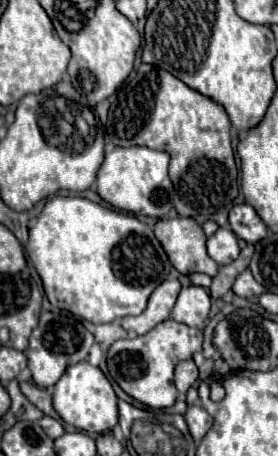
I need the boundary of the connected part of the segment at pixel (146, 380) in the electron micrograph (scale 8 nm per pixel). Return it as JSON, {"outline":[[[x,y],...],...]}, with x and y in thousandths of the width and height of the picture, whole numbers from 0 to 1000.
{"outline":[[[604,697],[511,737],[417,746],[388,768],[388,811],[424,846],[482,877],[525,886],[532,895],[604,895],[633,882],[633,846],[619,833],[626,803],[647,789],[683,789],[691,776],[719,768],[719,759],[727,724]]]}

